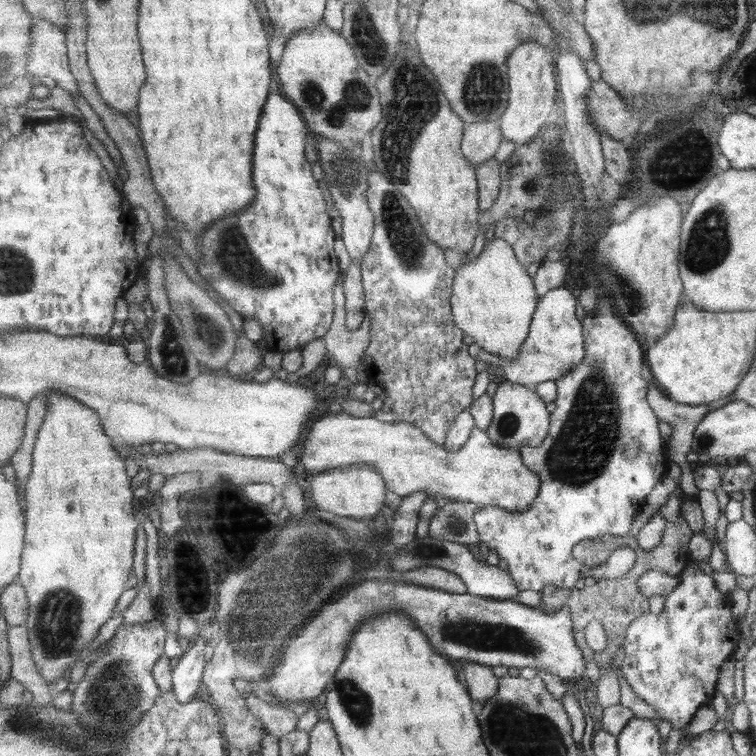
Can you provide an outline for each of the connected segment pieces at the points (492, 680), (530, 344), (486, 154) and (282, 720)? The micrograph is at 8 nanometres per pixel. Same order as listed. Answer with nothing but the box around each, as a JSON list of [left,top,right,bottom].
[[465,661,500,706],[469,286,587,388],[462,121,504,166],[244,693,299,738]]

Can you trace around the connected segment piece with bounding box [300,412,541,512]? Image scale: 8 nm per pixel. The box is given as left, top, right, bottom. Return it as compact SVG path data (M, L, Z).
M346 412L325 415L312 422L308 436L303 440L300 462L312 475L325 473L352 465L373 466L383 475L389 493L394 500L400 500L413 493L427 491L430 496L443 496L449 500L474 502L478 506L501 507L505 512L529 510L540 493L541 479L525 466L520 450L499 446L492 441L488 431L475 427L469 440L461 450L451 451L445 445L433 442L421 427L411 422L383 422L375 416L355 417Z

